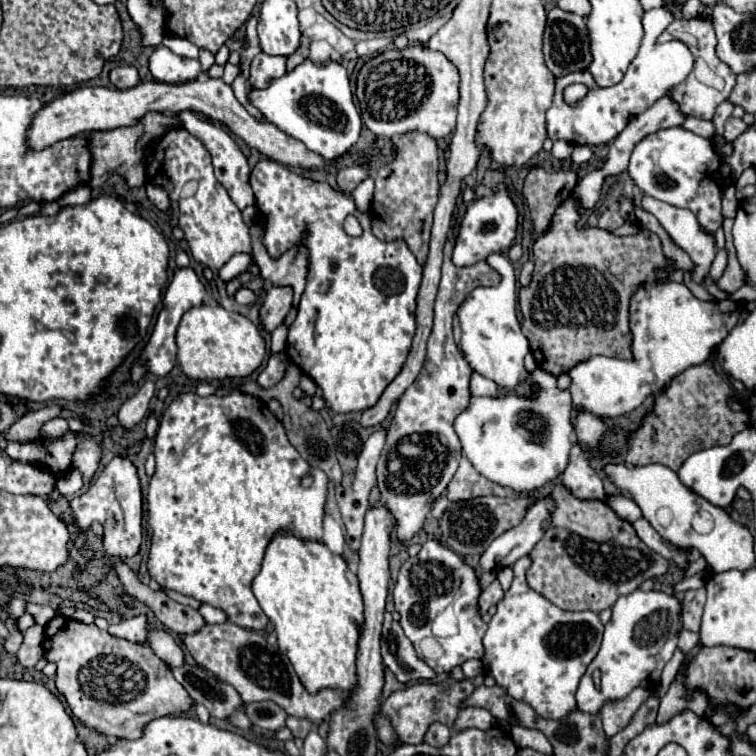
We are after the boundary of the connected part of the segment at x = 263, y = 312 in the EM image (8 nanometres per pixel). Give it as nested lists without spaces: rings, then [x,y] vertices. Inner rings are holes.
[[[270,287],[260,305],[260,323],[272,333],[288,315],[292,307],[292,289],[290,287]]]

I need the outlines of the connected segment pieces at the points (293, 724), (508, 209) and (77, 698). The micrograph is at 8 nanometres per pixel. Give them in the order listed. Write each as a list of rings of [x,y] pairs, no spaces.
[[[288,717],[286,719],[286,727],[290,727],[290,731],[294,733],[294,737],[300,737],[304,739],[308,735],[308,731],[314,727],[312,721],[308,719],[298,719],[298,717]]]
[[[500,185],[498,191],[490,197],[480,197],[472,201],[460,221],[460,231],[458,231],[454,253],[452,253],[454,265],[456,267],[474,265],[478,261],[484,261],[490,253],[500,253],[508,249],[514,243],[516,227],[518,227],[518,211],[506,191],[506,185]]]
[[[56,615],[44,627],[44,655],[56,663],[56,689],[64,695],[72,715],[86,727],[116,739],[136,739],[148,721],[192,707],[186,689],[174,679],[170,667],[154,655],[146,643],[130,643],[120,637],[110,637],[108,631],[98,629],[94,623],[86,625],[62,615]]]

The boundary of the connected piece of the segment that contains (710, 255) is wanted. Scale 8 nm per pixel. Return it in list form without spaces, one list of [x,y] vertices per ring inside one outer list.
[[[644,195],[640,205],[652,213],[660,225],[670,233],[676,245],[680,245],[696,263],[692,271],[692,279],[696,283],[702,283],[704,275],[708,275],[710,263],[714,259],[716,247],[714,237],[710,233],[704,233],[700,223],[696,221],[696,215],[690,209],[676,209],[674,205],[668,205],[664,201],[656,201],[654,197]]]

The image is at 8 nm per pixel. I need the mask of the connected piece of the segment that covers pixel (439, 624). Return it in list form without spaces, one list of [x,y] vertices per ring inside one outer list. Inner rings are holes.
[[[434,539],[426,541],[422,551],[416,557],[408,557],[400,567],[392,591],[394,607],[400,613],[400,625],[412,641],[416,655],[436,673],[450,673],[452,667],[484,655],[482,637],[488,625],[478,615],[480,591],[474,569],[468,567],[460,555]]]

